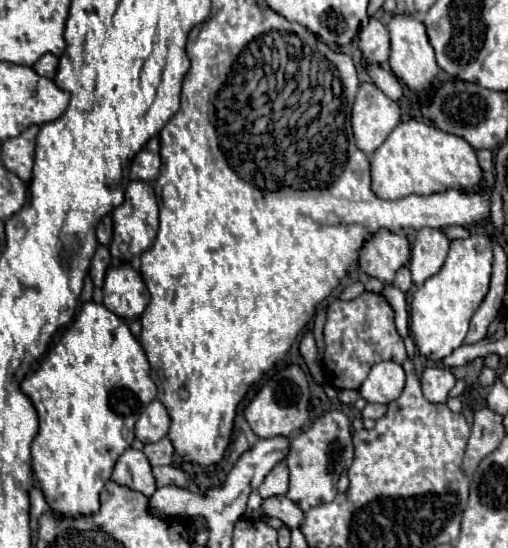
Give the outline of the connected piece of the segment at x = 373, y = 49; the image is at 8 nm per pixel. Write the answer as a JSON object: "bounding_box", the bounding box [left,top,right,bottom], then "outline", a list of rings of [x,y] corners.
{"bounding_box":[359,17,389,65],"outline":[[[371,17],[369,25],[361,29],[359,49],[371,65],[383,65],[389,59],[389,31],[379,19]]]}

